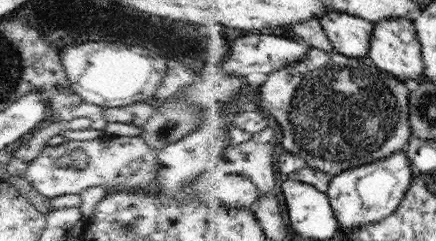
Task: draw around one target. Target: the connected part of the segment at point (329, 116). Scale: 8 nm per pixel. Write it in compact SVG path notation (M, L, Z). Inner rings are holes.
M312 48L310 54L306 54L306 58L302 58L298 62L294 62L292 66L276 70L269 75L267 81L261 85L262 94L259 96L260 100L256 104L256 107L265 111L273 119L274 124L281 129L283 136L282 144L286 152L302 156L308 162L309 167L336 176L352 168L366 166L378 160L383 160L388 156L392 157L396 152L402 152L408 148L408 144L411 142L414 133L412 118L410 116L410 88L408 86L410 86L410 83L396 77L392 73L388 74L388 72L378 68L369 59L349 57L338 50L336 52L328 52L324 49Z

